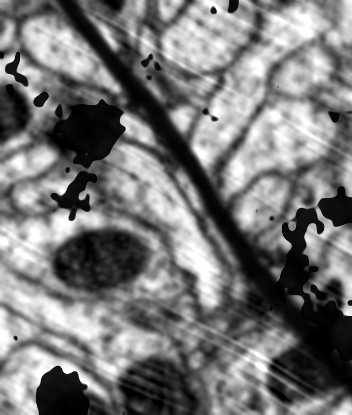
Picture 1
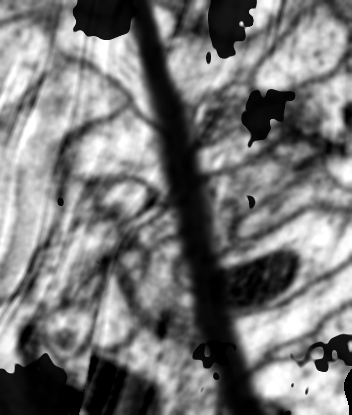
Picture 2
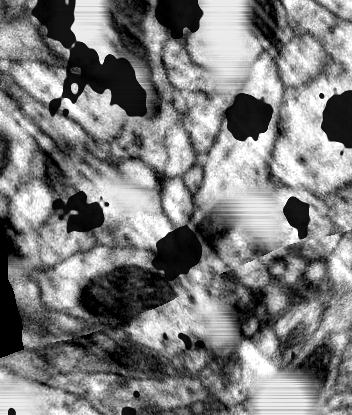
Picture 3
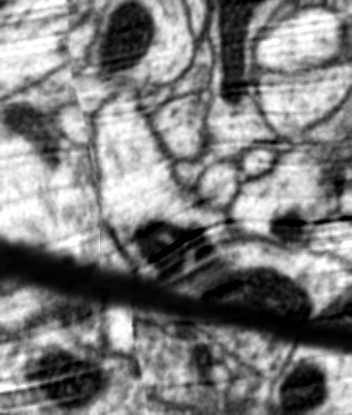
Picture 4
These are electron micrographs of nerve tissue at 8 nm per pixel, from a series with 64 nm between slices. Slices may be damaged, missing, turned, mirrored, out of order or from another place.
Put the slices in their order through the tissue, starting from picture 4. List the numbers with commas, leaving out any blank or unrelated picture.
4, 3, 1, 2

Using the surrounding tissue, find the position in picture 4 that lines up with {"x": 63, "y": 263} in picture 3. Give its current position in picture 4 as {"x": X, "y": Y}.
{"x": 331, "y": 255}

